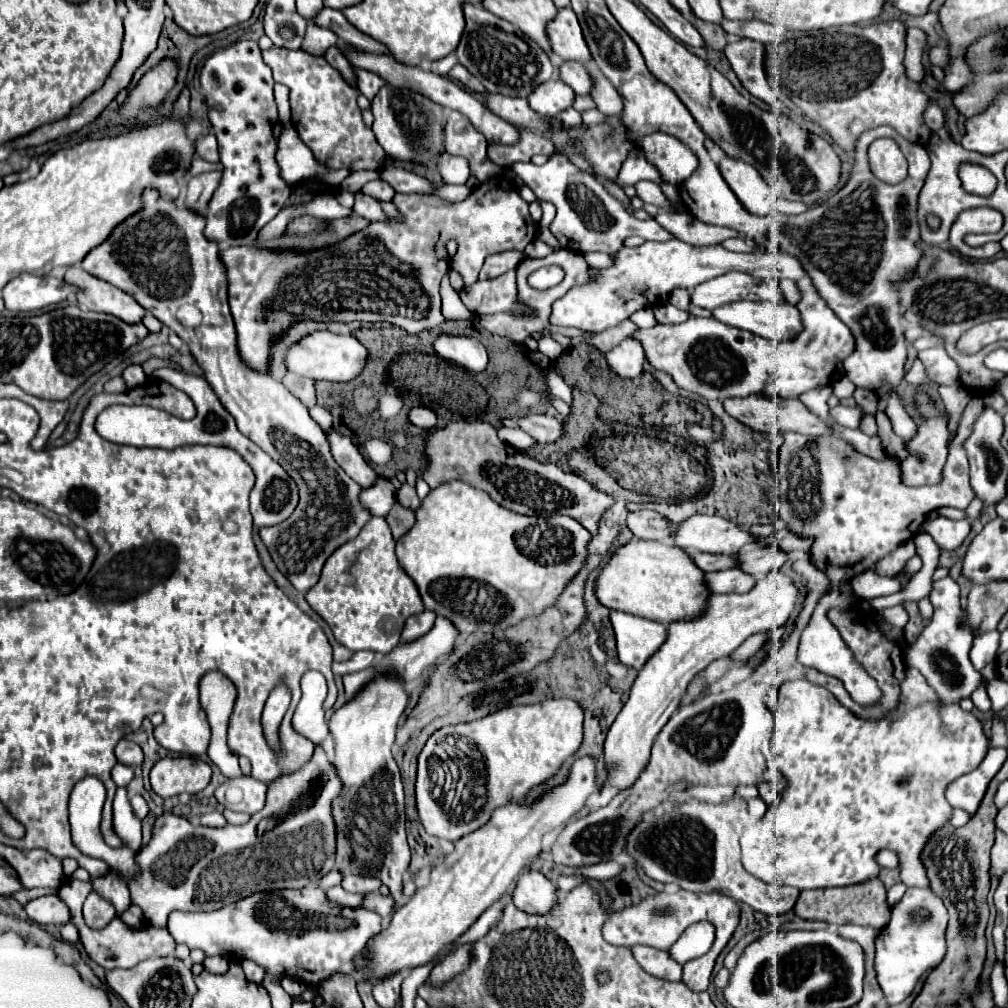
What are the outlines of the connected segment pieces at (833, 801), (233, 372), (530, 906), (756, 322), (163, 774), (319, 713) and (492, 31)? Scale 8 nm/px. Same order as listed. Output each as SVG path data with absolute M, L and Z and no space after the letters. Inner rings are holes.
M908 668L906 670L906 678L904 678L904 682L902 682L902 688L900 688L902 692L900 692L900 706L896 708L896 710L892 710L892 712L888 712L884 718L880 718L880 720L870 720L870 718L860 718L860 716L856 716L856 714L852 714L848 708L844 708L840 702L836 702L836 698L828 692L828 690L824 690L824 688L820 688L820 686L816 686L816 684L812 684L812 682L806 682L806 680L792 680L792 682L784 682L780 688L778 688L778 696L776 696L776 704L774 704L774 700L770 698L770 694L768 694L768 698L766 698L766 704L768 704L768 708L772 710L772 714L776 716L776 728L774 728L774 732L772 732L772 738L770 738L770 748L772 748L772 756L774 756L774 762L778 764L778 770L784 774L784 778L786 778L786 788L784 788L784 792L782 792L782 796L780 796L780 800L778 800L778 804L774 804L774 806L770 806L768 810L766 810L766 814L746 832L744 830L744 834L742 834L742 838L740 838L740 846L742 846L742 864L744 864L744 868L752 874L752 876L756 876L756 878L760 878L760 880L764 880L764 882L768 882L768 884L788 884L788 886L792 886L797 888L798 890L816 890L818 888L827 888L827 887L844 887L850 886L850 884L858 884L858 882L864 882L864 880L868 880L868 878L872 878L872 876L878 876L878 870L880 870L880 866L874 862L874 854L878 852L878 850L882 850L882 848L888 848L888 850L892 850L892 852L896 852L898 856L900 856L900 876L902 876L902 882L906 884L906 886L920 886L920 888L926 888L928 886L928 878L926 878L926 870L924 870L924 866L922 866L922 862L920 862L920 852L922 852L922 848L924 848L924 844L926 844L926 840L928 840L928 836L936 830L936 828L940 828L940 826L944 826L948 820L950 820L950 812L952 812L952 806L946 802L946 798L944 798L944 792L946 792L946 788L948 788L948 784L950 782L954 782L956 778L960 778L960 776L964 776L964 774L968 774L968 772L972 772L972 770L976 770L978 768L978 764L984 760L984 756L986 756L986 752L988 752L988 740L986 740L986 736L984 736L984 732L982 732L982 724L970 714L970 712L964 712L962 708L960 708L960 704L956 704L956 706L944 706L944 702L940 702L940 698L936 698L936 692L932 690L932 686L928 686L928 680L916 670L916 668Z
M146 190L142 198L144 210L120 224L104 244L94 248L82 260L84 270L72 266L64 278L80 288L78 302L88 310L112 314L128 324L140 324L148 310L176 332L204 370L204 378L222 406L234 416L238 430L296 480L300 486L298 508L280 526L260 530L260 538L278 570L304 594L318 582L328 556L338 546L356 538L360 528L370 520L370 512L358 502L362 488L336 466L326 434L310 418L306 406L278 380L250 370L240 358L226 296L226 270L218 258L218 246L208 242L202 234L206 220L186 208L180 210L170 200L162 200L156 190ZM182 304L192 304L202 312L200 326L186 328L178 322L176 312Z
M536 870L520 876L512 890L512 904L528 914L544 914L556 904L556 900L556 886Z
M730 302L728 306L718 306L712 316L774 342L792 340L802 330L800 312L788 302ZM736 310L746 310L750 318L736 318Z
M182 756L182 758L162 758L154 764L150 772L150 784L156 794L162 798L176 796L176 794L196 794L204 790L210 782L212 770L204 760L198 760L194 756Z
M308 672L300 682L300 688L302 688L302 698L294 712L292 726L294 730L298 730L298 734L306 736L314 744L322 744L322 740L328 734L322 708L322 702L326 698L326 680L320 672Z
M464 4L462 10L466 18L466 28L456 48L456 56L460 64L468 68L470 74L474 74L490 94L526 98L538 84L552 78L554 66L550 56L540 50L540 46L532 42L524 32L520 32L520 28L490 14L482 6Z

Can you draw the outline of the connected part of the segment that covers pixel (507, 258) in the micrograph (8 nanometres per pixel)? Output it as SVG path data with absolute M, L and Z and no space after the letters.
M512 250L500 252L500 254L490 254L484 260L484 266L480 270L480 280L498 278L508 270L514 270L518 266L518 262L522 262L522 260L524 260L524 254L522 252L512 252Z

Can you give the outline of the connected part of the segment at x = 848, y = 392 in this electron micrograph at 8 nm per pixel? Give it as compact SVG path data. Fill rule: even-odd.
M840 378L834 386L832 386L832 394L838 398L838 400L842 400L842 398L850 398L852 396L852 392L854 392L854 384L848 380L848 378Z

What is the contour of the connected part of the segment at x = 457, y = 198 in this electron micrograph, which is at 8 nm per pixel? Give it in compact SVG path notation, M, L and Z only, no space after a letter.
M444 184L442 188L438 188L436 192L430 192L430 194L436 194L438 198L444 198L446 202L462 202L462 200L470 194L470 188L468 188L468 186Z

